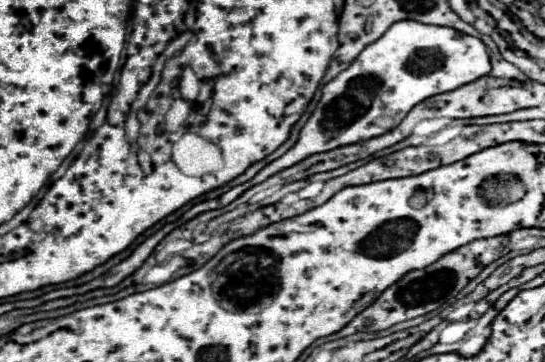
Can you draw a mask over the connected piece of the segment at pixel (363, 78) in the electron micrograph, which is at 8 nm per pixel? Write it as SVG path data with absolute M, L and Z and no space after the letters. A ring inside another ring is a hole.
M414 20L394 22L384 32L382 38L378 38L376 42L366 46L360 52L360 56L344 72L340 72L334 80L330 80L322 88L322 98L320 98L316 110L312 112L312 116L308 118L308 122L300 130L298 142L284 156L280 156L278 160L264 166L252 180L230 188L220 198L202 200L202 202L194 204L188 212L182 214L182 218L178 218L172 224L162 226L158 232L148 236L126 260L112 266L106 274L102 274L102 276L98 276L98 278L94 278L94 280L90 280L82 286L56 288L56 290L44 294L44 302L54 300L54 298L62 298L62 296L72 296L72 294L84 294L84 292L94 290L94 288L116 286L118 282L128 278L152 254L156 244L166 234L170 234L180 224L186 224L188 220L192 220L200 212L224 208L226 204L236 200L248 188L264 182L266 178L270 178L272 174L276 174L284 168L298 164L300 160L304 160L312 154L328 152L328 150L334 150L334 148L340 148L340 146L348 146L348 144L356 144L356 142L362 142L362 140L382 136L382 134L390 132L392 128L396 128L402 122L402 118L422 100L436 96L436 94L442 94L442 92L456 90L456 88L460 88L468 82L474 82L478 78L486 76L488 72L490 72L490 58L488 58L484 42L480 38L456 32L452 28L428 26L428 24L420 24L420 22L414 22Z

